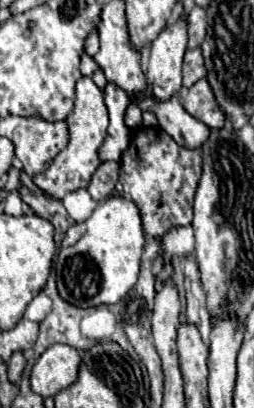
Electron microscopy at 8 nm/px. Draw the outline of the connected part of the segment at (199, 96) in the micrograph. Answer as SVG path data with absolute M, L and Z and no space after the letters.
M201 79L201 81L193 83L189 89L185 89L183 97L181 97L181 105L185 107L185 111L189 115L193 115L195 119L199 119L201 123L205 123L211 129L215 129L215 127L221 129L225 125L225 113L217 105L207 79Z

